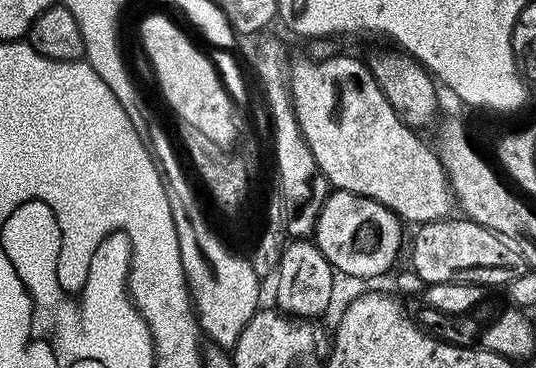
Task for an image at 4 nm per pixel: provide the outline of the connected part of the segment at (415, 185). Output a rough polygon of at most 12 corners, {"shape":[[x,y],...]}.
{"shape":[[300,58],[298,126],[333,189],[412,226],[454,208],[439,155],[363,59]]}

